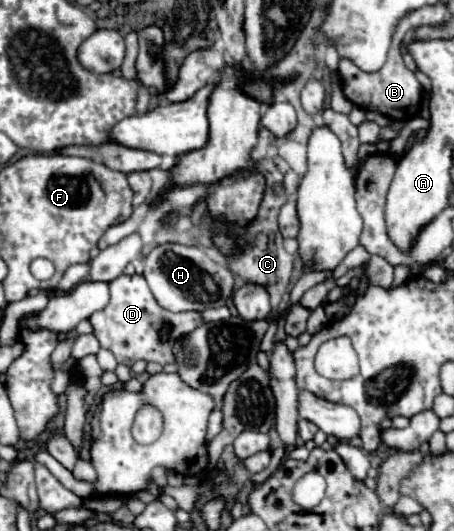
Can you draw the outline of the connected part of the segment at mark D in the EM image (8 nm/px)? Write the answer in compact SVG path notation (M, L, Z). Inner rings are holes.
M120 275L118 279L110 281L110 303L102 311L90 315L90 323L100 347L110 349L118 363L132 367L138 359L156 361L160 365L172 363L174 357L170 351L170 341L194 331L202 323L202 317L196 311L170 313L162 309L142 275Z

